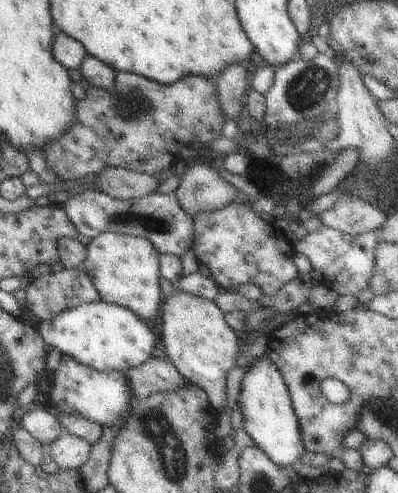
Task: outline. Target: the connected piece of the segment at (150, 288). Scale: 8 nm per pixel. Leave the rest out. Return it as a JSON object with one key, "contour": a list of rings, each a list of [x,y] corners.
{"contour":[[[106,231],[87,245],[87,257],[82,268],[98,289],[101,300],[129,308],[143,321],[154,319],[164,295],[160,284],[159,252],[148,238]]]}

